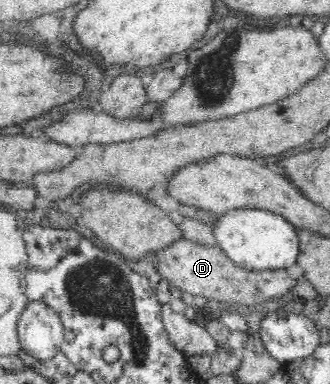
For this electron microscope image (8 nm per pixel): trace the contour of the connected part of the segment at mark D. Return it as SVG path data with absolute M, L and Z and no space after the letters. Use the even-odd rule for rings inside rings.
M178 239L161 249L156 249L151 259L157 273L165 281L169 281L187 293L200 295L201 301L208 299L226 301L236 308L243 307L244 309L246 306L269 302L273 297L283 295L295 284L284 269L247 270L229 259L229 256L221 251L221 246L217 249L205 247L189 239Z

